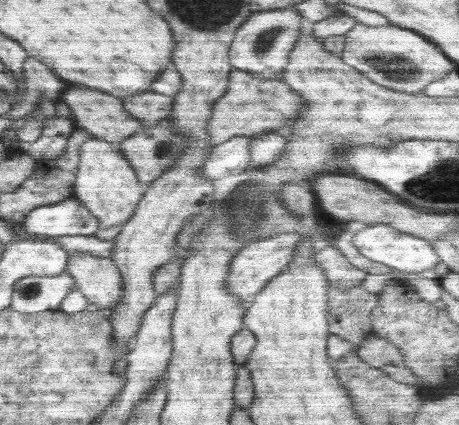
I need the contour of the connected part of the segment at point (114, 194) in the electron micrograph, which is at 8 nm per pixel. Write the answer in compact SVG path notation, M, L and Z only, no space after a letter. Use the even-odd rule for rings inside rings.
M91 136L79 149L79 168L73 183L73 197L82 201L82 205L100 222L100 230L126 224L144 195L135 171L117 145Z

